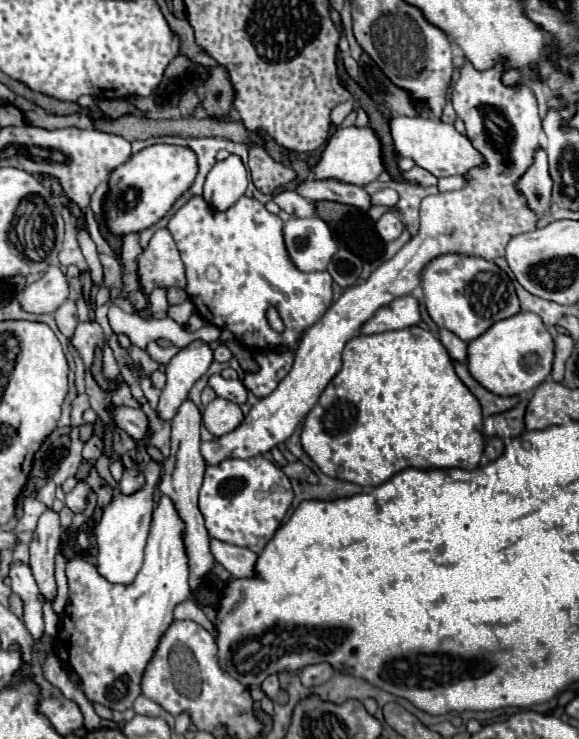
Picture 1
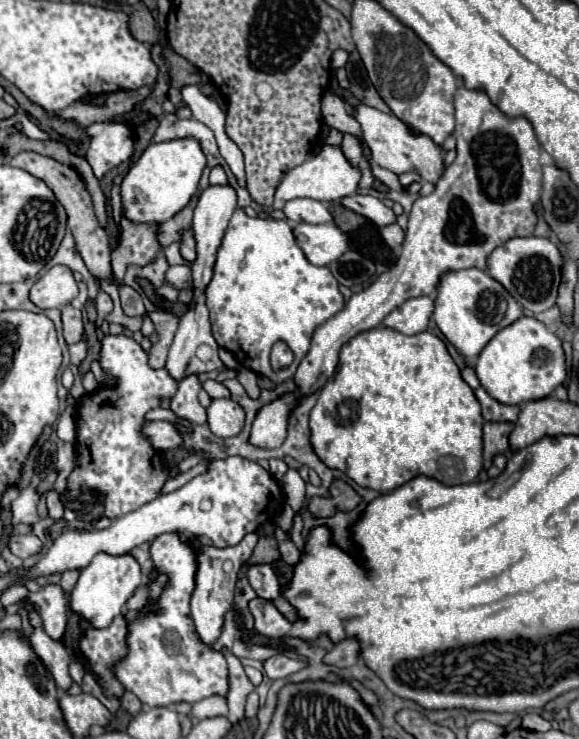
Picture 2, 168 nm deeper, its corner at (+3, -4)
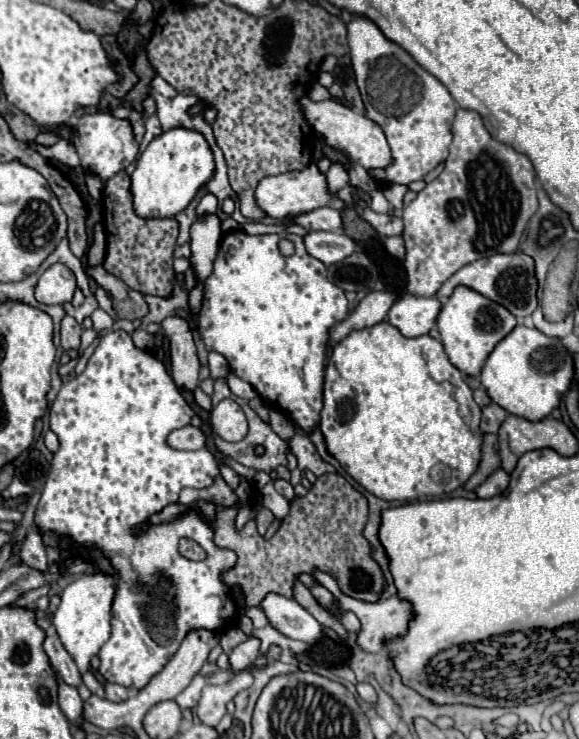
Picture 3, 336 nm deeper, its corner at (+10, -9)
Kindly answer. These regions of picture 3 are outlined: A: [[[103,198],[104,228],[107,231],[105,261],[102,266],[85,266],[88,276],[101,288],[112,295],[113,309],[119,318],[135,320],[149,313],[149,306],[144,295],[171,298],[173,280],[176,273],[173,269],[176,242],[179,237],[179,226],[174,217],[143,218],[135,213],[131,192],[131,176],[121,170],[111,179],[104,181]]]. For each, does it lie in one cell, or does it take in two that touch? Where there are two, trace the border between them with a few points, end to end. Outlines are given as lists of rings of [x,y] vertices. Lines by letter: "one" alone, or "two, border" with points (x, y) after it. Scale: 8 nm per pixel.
A: two, border (101, 266), (110, 274), (144, 294)

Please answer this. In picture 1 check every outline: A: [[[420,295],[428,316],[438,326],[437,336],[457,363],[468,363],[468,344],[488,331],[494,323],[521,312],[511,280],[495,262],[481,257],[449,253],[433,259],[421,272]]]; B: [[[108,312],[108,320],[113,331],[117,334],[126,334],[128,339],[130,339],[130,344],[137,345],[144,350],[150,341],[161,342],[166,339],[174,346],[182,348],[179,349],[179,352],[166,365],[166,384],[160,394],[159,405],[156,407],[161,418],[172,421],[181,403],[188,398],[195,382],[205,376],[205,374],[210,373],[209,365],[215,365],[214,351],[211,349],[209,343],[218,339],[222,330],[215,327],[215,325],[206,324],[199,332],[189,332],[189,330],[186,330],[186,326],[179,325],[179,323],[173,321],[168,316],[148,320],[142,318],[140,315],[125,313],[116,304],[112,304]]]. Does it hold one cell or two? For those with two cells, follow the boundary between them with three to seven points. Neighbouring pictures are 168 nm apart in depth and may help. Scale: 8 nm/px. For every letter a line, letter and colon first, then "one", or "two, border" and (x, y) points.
A: two, border (438, 328), (450, 330), (467, 344)
B: two, border (209, 342), (199, 338), (188, 342), (182, 348)

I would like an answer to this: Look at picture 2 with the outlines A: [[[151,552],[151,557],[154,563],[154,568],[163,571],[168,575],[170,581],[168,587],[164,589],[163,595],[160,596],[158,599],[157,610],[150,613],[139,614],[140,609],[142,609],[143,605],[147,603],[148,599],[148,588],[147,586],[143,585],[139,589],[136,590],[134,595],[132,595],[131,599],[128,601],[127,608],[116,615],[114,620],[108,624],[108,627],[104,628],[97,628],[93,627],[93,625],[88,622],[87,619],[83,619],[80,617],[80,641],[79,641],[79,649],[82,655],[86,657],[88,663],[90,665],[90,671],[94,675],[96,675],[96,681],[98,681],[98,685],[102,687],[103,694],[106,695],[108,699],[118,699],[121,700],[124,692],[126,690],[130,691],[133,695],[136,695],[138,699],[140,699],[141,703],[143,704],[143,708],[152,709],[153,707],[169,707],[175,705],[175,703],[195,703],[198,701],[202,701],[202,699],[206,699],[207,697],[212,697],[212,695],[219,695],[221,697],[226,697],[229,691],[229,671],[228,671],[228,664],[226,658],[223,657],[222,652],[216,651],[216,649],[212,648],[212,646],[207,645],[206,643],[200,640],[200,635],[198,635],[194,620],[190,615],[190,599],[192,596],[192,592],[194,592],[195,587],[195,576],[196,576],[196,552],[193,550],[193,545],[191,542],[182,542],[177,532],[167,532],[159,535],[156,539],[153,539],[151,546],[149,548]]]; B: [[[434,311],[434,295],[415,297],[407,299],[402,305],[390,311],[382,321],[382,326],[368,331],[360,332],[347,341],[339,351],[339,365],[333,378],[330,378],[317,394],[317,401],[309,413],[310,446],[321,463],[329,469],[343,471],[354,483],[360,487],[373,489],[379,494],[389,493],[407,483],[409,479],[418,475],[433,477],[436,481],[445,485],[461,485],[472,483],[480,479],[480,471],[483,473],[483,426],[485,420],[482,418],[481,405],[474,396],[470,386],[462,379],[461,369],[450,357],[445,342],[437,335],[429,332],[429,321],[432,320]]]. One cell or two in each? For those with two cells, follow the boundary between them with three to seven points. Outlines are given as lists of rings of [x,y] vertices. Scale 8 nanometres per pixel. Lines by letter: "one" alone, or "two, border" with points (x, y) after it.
A: two, border (125, 610), (128, 620), (127, 655), (114, 668), (114, 673), (127, 689)
B: two, border (382, 326), (387, 326), (405, 334), (414, 334), (426, 330)

